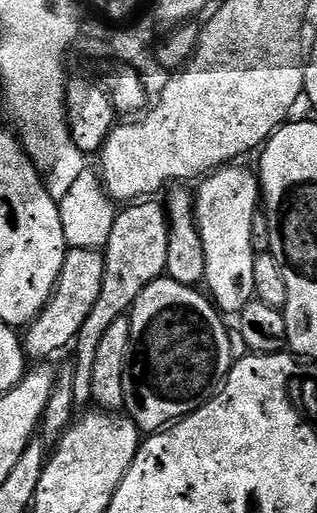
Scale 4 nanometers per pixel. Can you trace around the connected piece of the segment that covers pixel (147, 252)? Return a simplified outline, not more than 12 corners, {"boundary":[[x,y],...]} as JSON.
{"boundary":[[156,199],[121,208],[102,292],[74,342],[74,399],[92,401],[98,343],[168,268]]}

